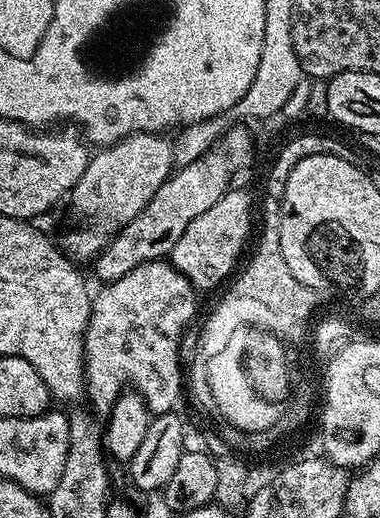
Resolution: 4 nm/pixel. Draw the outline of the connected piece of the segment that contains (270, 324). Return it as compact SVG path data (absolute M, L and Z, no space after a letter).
M262 228L257 242L258 246L246 268L239 271L240 276L199 329L204 333L204 354L210 354L210 366L212 358L216 358L216 354L220 354L220 350L224 350L232 338L236 338L236 334L244 334L244 330L252 330L252 334L268 334L272 342L278 342L276 346L282 346L282 342L276 340L276 328L292 334L302 332L300 324L304 324L308 310L318 297L317 291L306 288L287 267L285 258L281 256L280 231L276 233L276 238L268 238L268 231Z

